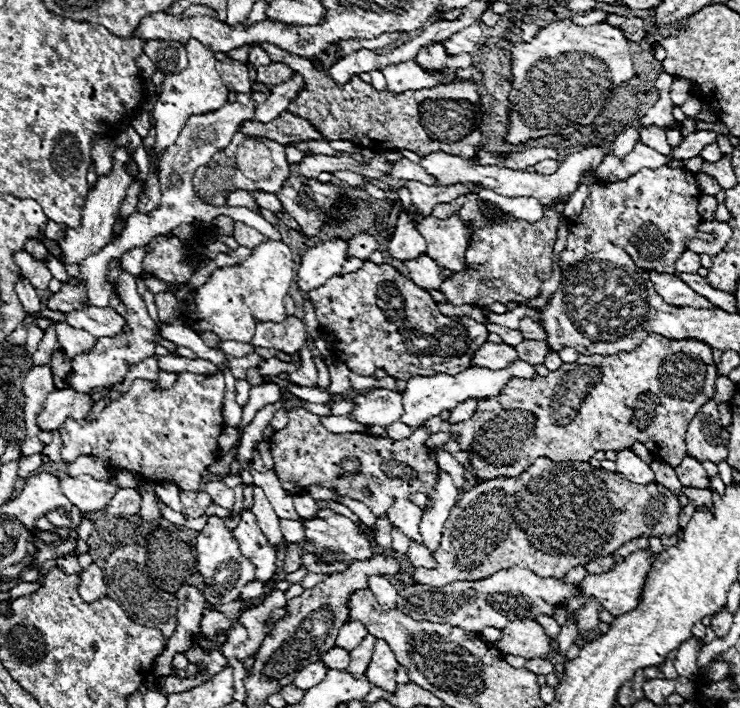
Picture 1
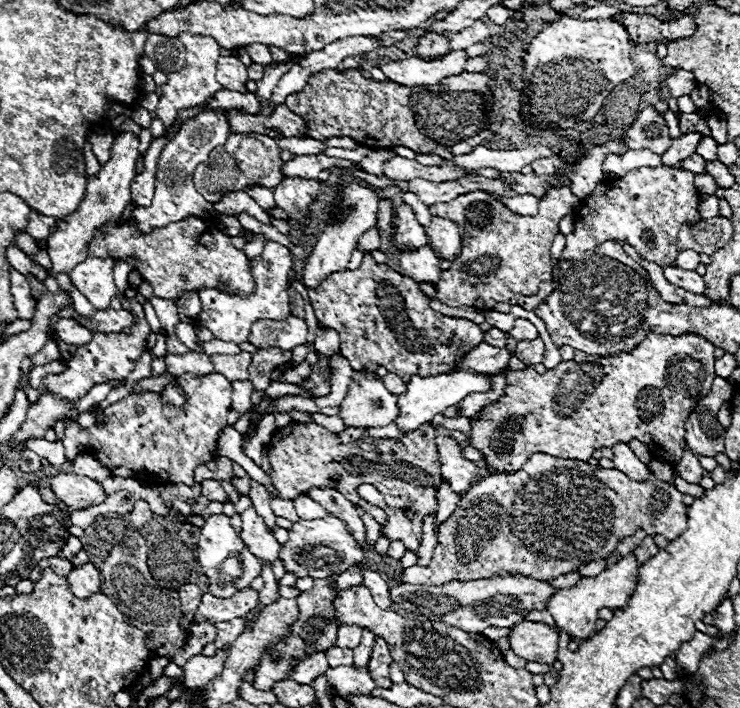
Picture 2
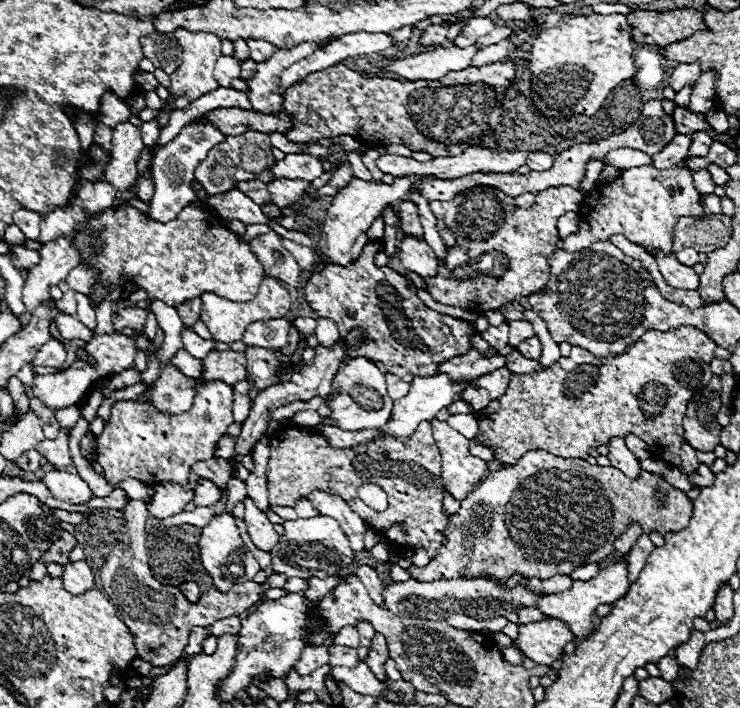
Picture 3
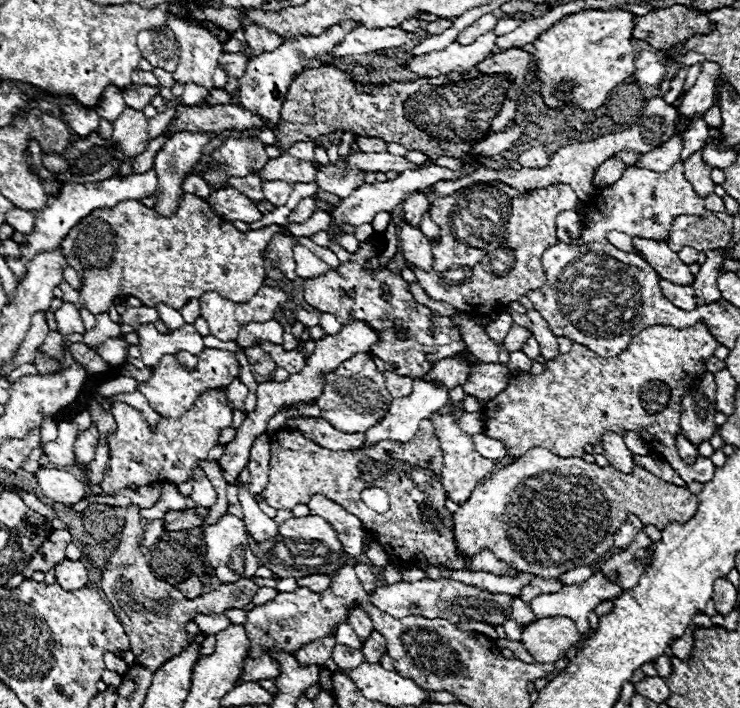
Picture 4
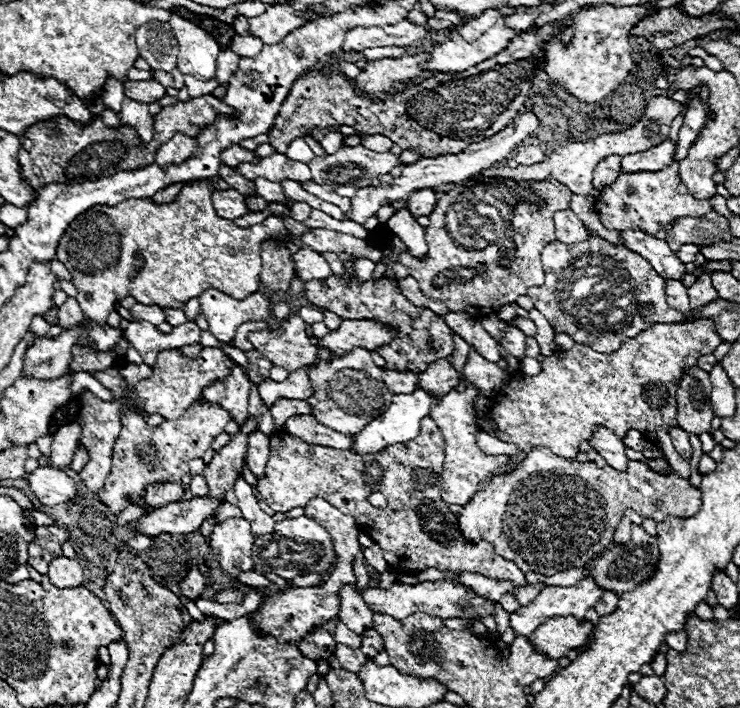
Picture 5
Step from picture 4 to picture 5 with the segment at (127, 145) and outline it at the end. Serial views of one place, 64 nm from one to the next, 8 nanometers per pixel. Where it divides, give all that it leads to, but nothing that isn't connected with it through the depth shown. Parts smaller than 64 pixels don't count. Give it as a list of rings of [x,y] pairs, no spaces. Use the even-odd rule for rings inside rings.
[[[124,98],[120,116],[122,116],[122,124],[130,124],[130,126],[138,128],[142,144],[152,140],[154,126],[152,126],[152,114],[148,112],[148,104],[146,102],[136,102],[136,100]]]

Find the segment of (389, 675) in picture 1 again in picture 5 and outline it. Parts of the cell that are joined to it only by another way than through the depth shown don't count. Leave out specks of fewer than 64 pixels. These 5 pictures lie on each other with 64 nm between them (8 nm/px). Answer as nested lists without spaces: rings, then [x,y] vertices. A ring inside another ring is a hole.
[[[368,628],[366,634],[362,634],[362,652],[366,652],[368,658],[374,658],[382,650],[384,650],[382,636],[374,628]]]

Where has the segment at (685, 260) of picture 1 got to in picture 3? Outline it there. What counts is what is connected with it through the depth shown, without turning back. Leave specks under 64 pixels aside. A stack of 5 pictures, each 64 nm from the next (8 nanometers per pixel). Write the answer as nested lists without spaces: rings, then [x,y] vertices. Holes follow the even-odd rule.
[[[684,248],[680,252],[676,252],[676,258],[680,264],[686,264],[686,266],[694,266],[698,262],[698,252],[694,248]]]

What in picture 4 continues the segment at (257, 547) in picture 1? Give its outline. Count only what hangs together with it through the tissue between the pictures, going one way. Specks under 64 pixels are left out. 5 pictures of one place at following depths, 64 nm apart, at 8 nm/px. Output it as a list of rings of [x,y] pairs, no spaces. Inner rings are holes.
[[[240,484],[240,488],[238,488],[238,498],[240,498],[240,506],[244,510],[246,528],[250,530],[250,536],[254,538],[254,542],[260,542],[260,540],[266,540],[266,538],[278,534],[276,522],[258,508],[258,502],[252,498],[252,494],[246,490],[244,484]]]

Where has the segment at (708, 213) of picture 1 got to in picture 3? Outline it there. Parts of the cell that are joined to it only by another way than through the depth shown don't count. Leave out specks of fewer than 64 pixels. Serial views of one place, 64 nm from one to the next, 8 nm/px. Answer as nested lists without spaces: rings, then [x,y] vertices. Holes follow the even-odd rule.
[[[706,194],[706,196],[702,196],[702,204],[704,204],[704,210],[706,210],[706,212],[722,212],[720,196],[716,196],[716,194]]]

